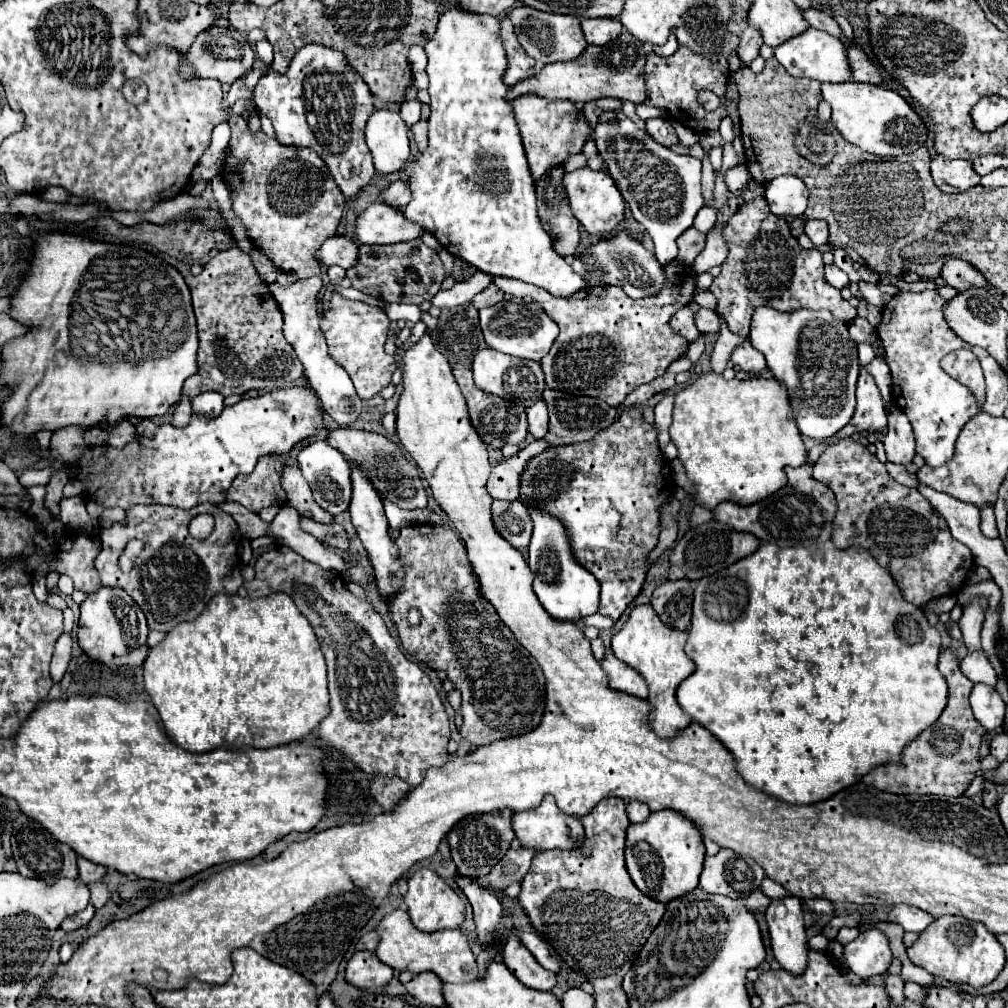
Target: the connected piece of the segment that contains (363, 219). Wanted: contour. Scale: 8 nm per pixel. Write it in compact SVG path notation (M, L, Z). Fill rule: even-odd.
M384 203L368 205L354 223L354 235L358 243L366 245L388 245L412 241L422 235L422 227L404 219L402 211L392 209Z

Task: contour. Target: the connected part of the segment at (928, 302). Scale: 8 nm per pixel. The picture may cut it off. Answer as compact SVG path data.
M900 291L882 309L882 323L876 329L886 351L886 363L892 371L892 395L914 427L916 453L932 467L952 459L954 443L962 427L978 413L972 393L940 367L944 355L970 347L946 325L942 315L944 303L946 299L936 291Z

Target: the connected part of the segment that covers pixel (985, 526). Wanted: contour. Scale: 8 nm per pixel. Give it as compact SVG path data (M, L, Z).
M992 507L982 509L982 511L980 511L980 517L980 530L983 535L986 535L986 537L990 539L999 537L996 521L994 521L994 511L992 511Z

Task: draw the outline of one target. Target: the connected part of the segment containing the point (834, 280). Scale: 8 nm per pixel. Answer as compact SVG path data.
M826 265L824 267L824 273L826 273L826 281L830 283L830 285L834 285L836 289L844 289L844 287L848 287L848 275L842 271L842 269L838 269L836 265Z

